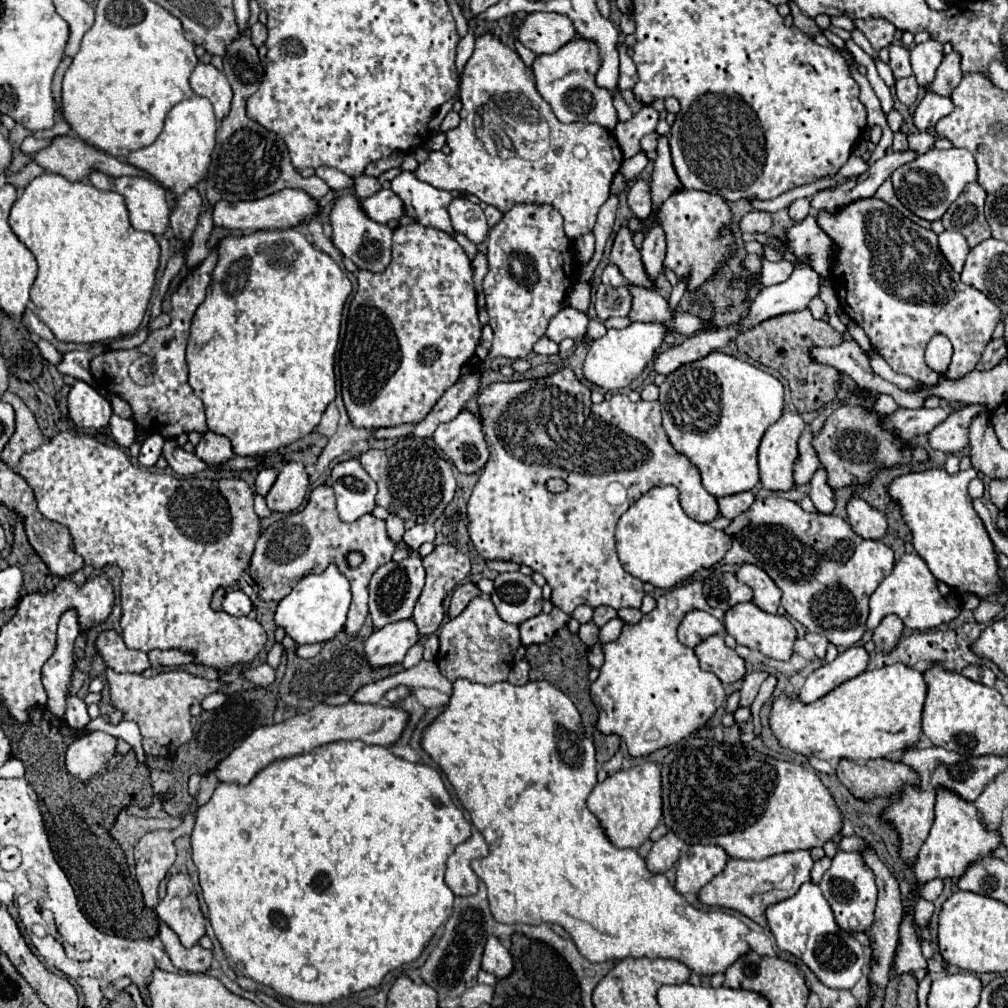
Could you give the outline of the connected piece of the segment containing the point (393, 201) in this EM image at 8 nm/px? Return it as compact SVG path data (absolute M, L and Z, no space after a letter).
M379 190L377 194L363 200L361 204L367 216L371 216L371 220L381 224L387 224L389 220L399 220L401 216L405 216L405 206L393 190Z

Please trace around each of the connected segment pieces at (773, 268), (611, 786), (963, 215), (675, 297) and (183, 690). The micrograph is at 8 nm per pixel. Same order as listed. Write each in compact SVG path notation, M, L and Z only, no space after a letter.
M763 260L763 270L761 270L761 282L763 286L773 286L773 284L781 284L785 282L793 272L791 262L787 260L779 260L779 262L769 262Z
M639 762L629 770L619 770L607 776L589 794L587 808L599 818L607 838L617 848L639 848L663 816L659 766L655 762Z
M971 182L941 218L945 230L961 232L971 248L991 238L991 230L983 214L985 196L987 192L977 182Z
M679 278L677 284L673 286L673 292L671 292L671 298L669 298L671 308L677 308L677 304L679 304L679 300L683 298L685 292L687 292L687 278Z
M107 668L107 684L111 690L113 706L125 712L125 720L133 720L139 724L145 752L169 758L181 744L185 744L193 736L189 714L191 704L199 704L211 692L221 690L219 682L211 682L183 670L161 672L153 678L145 678L141 674L117 674L111 668Z

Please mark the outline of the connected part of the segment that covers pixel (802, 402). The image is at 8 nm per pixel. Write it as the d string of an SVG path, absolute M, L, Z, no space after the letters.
M799 310L799 312L789 312L789 314L769 318L745 332L739 332L737 336L737 346L743 354L783 374L783 378L789 382L789 388L791 388L791 400L799 412L811 412L831 402L835 398L835 384L839 378L839 372L835 372L835 368L815 364L807 356L809 348L835 346L841 342L843 342L843 334L837 332L829 322L815 320L809 310Z

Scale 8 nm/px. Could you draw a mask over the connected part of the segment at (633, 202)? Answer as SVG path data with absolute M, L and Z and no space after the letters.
M635 180L635 184L627 192L627 204L639 220L647 220L651 214L651 196L649 184L643 180Z

